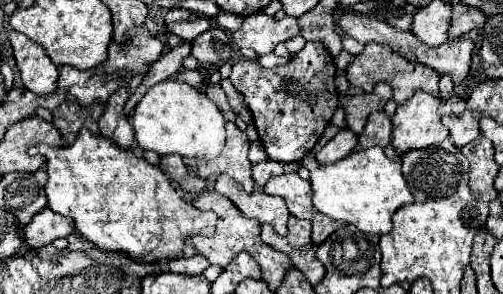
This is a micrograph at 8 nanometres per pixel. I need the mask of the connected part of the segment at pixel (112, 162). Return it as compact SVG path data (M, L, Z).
M86 128L78 132L72 146L52 148L38 144L30 148L30 154L46 156L50 210L72 218L76 232L104 252L122 252L138 262L154 264L180 258L188 236L214 234L214 212L202 212L186 204L158 166L134 156L130 150L118 150L110 140L92 136Z

